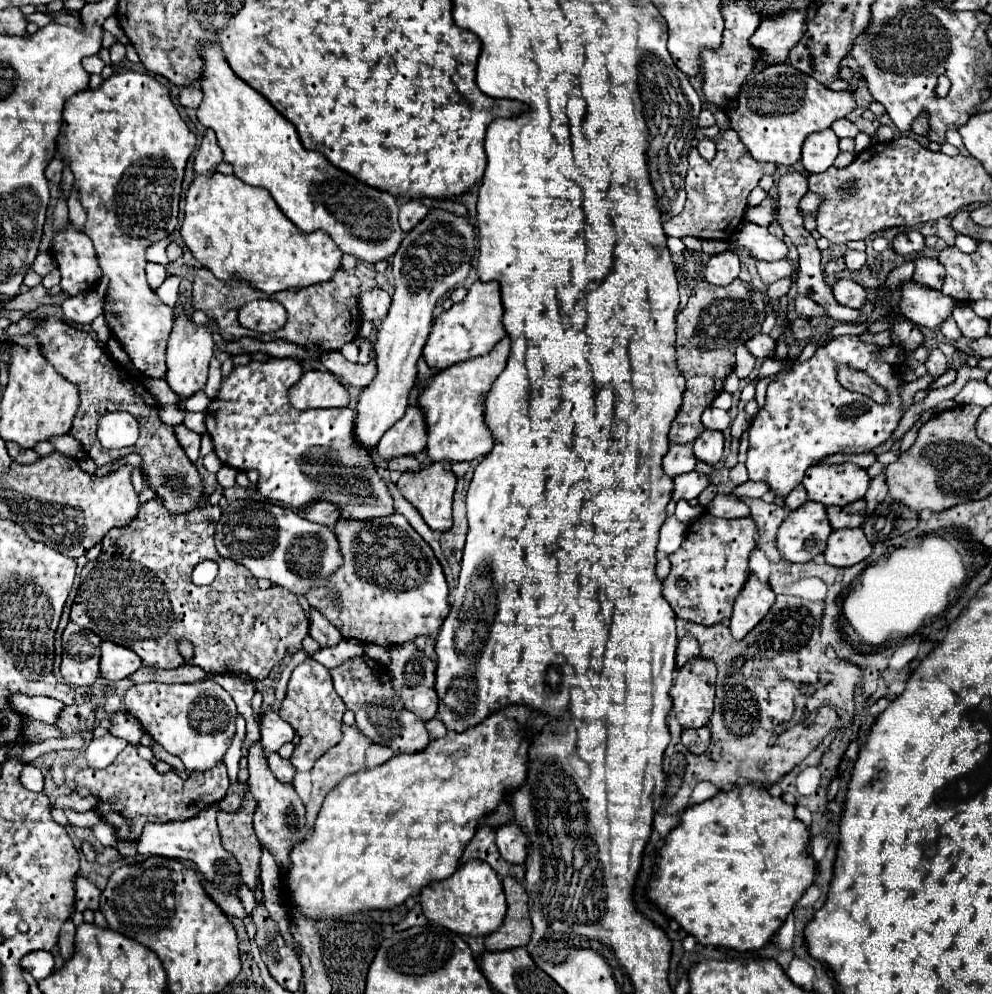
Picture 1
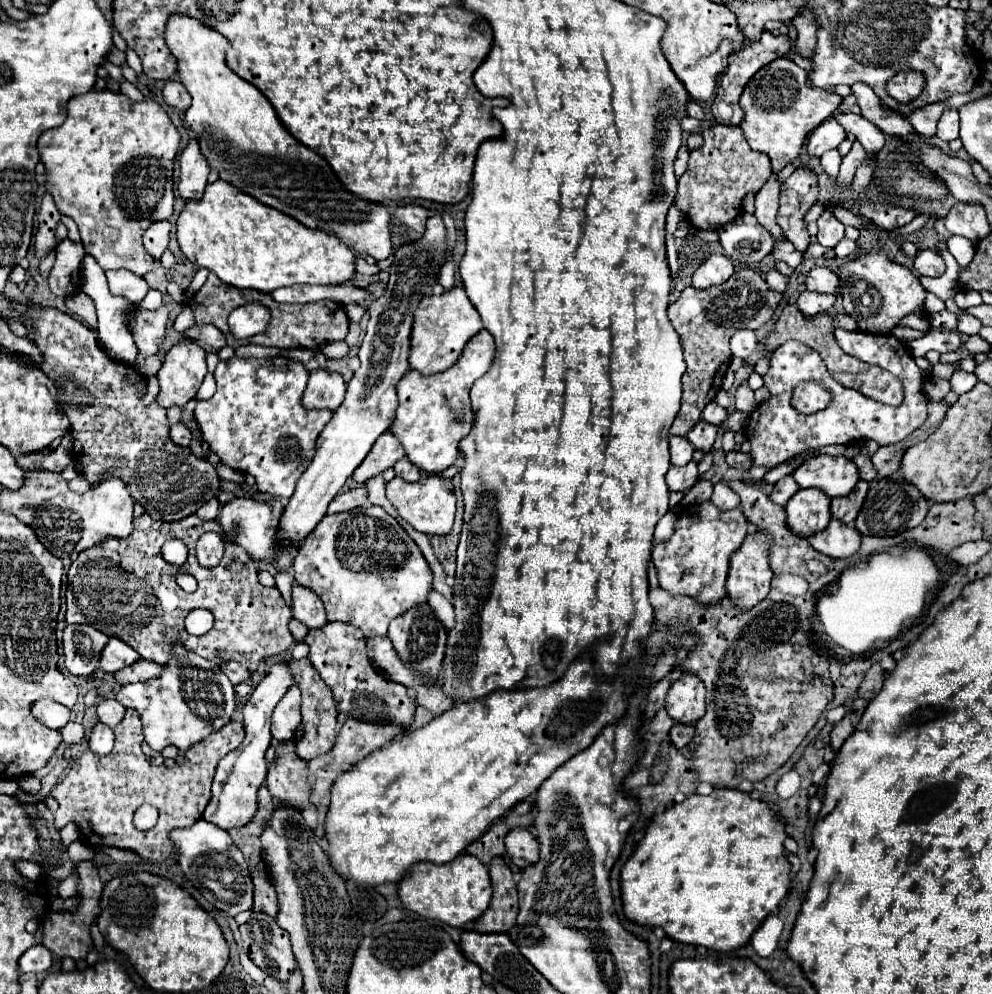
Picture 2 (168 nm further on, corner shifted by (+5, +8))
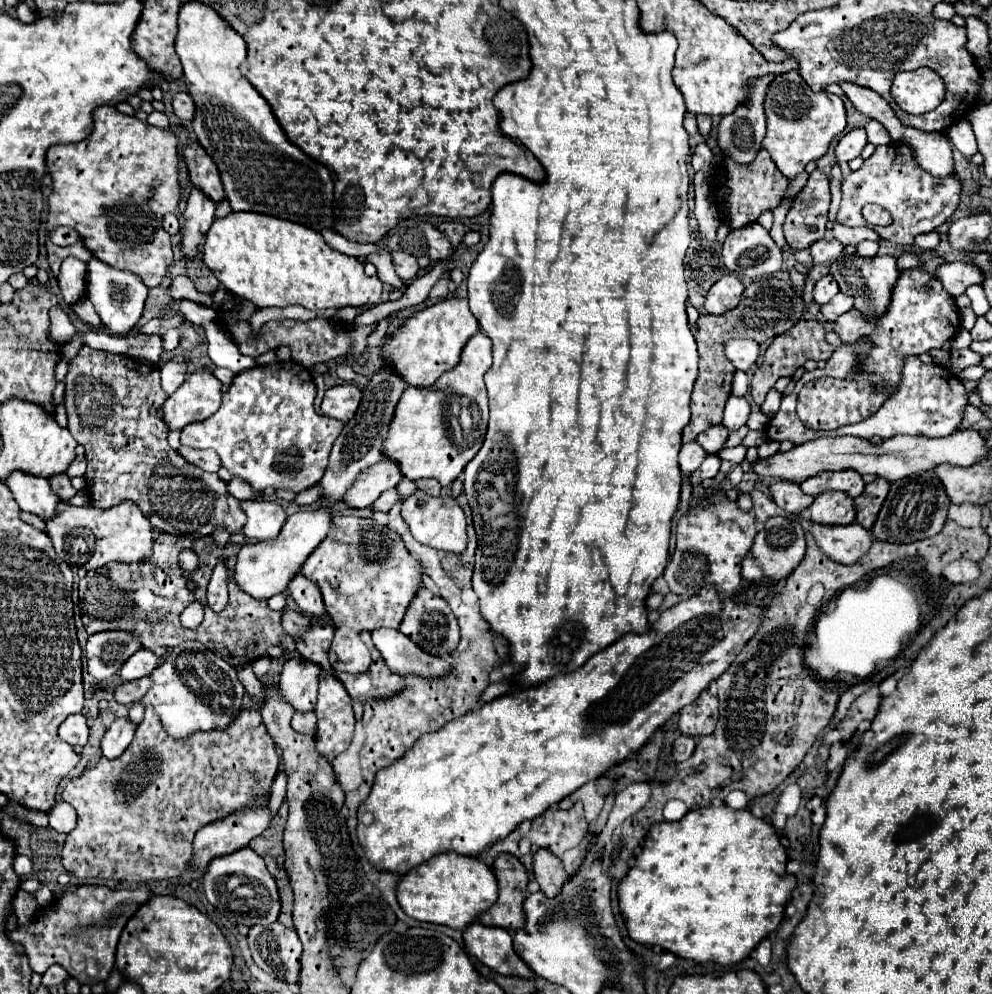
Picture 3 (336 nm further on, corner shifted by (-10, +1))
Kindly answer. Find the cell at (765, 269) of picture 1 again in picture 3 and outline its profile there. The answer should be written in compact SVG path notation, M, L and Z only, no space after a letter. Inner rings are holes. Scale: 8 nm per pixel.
M820 239L820 241L812 243L812 247L810 247L812 261L814 261L814 265L832 263L832 261L836 261L838 257L842 257L842 249L844 249L844 245L842 245L840 241L836 241L836 239L832 239L832 241Z

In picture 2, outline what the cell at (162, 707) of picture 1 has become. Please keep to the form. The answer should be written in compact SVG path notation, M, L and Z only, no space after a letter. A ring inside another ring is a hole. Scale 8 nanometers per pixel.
M181 640L173 644L171 658L163 666L161 676L123 686L117 692L117 700L125 708L133 708L139 712L143 722L145 742L151 750L161 752L165 746L177 746L181 752L187 752L197 740L213 734L221 726L231 720L235 710L235 690L231 680L219 670L219 666L211 668L209 660L199 658L197 654L189 652L181 646Z

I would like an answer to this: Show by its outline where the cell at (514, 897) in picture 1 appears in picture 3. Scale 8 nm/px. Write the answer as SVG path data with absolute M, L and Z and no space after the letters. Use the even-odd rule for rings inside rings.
M500 853L494 859L494 875L498 879L498 901L478 917L488 927L500 927L510 933L526 923L524 899L528 897L528 875L524 865L514 855Z

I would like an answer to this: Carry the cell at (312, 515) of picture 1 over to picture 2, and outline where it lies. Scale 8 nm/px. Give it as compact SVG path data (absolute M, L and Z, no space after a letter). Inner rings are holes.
M357 486L355 490L349 490L349 492L343 492L343 494L337 494L333 498L333 502L329 504L329 510L327 514L337 514L337 512L347 512L351 508L357 508L357 506L363 506L367 500L367 488L365 486Z

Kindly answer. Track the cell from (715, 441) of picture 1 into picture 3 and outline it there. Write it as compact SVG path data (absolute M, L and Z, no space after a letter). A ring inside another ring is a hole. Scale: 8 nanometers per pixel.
M716 425L716 427L708 427L708 431L702 431L696 443L700 443L706 453L716 455L724 447L726 439L728 439L728 429L724 425Z

